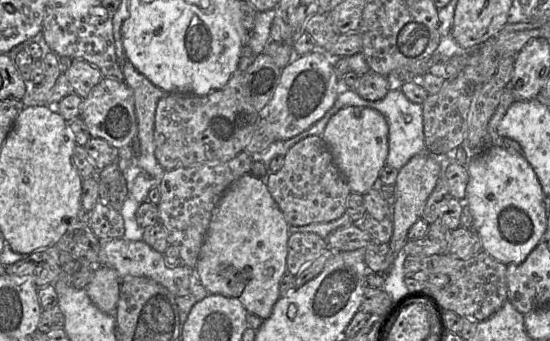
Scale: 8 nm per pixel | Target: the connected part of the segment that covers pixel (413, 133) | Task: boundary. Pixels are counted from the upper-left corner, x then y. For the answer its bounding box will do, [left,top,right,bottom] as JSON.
[252,84,427,170]

